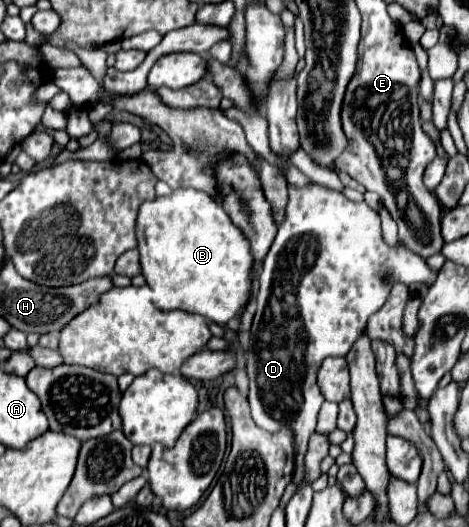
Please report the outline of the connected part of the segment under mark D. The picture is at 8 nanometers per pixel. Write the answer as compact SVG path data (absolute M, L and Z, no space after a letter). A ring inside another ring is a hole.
M311 185L311 187L289 187L289 203L287 203L287 217L285 221L279 225L277 237L267 253L267 257L263 259L263 269L259 273L259 289L257 289L257 313L253 317L253 327L251 327L251 341L249 347L245 349L247 355L247 375L249 375L249 405L251 405L251 417L253 421L265 429L265 431L277 431L281 427L291 427L295 431L295 457L297 457L297 467L295 467L295 475L293 475L293 483L299 483L303 479L303 457L307 453L307 441L315 431L315 423L317 423L317 413L321 409L321 403L325 401L319 387L317 387L317 371L319 365L323 363L323 359L327 357L345 357L347 351L351 349L351 345L357 341L357 337L363 333L367 319L379 311L383 307L383 303L387 301L389 289L391 289L391 281L401 281L401 283L425 283L427 287L433 285L437 277L437 271L433 271L419 255L411 253L409 249L405 249L401 243L397 247L389 247L383 241L381 235L381 219L379 215L367 207L367 203L355 203L345 199L341 193L327 189L323 185Z

